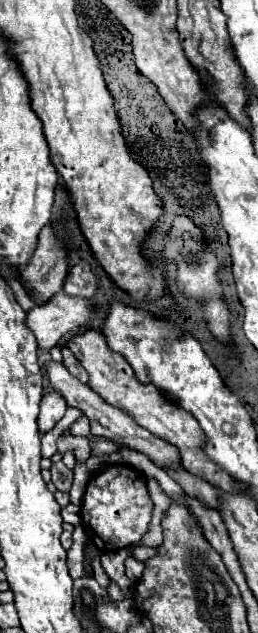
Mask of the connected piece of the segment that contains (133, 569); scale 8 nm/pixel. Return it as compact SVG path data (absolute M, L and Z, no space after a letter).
M129 557L125 561L125 574L130 580L132 581L139 580L142 576L143 570L144 570L143 562L138 562L133 557Z

